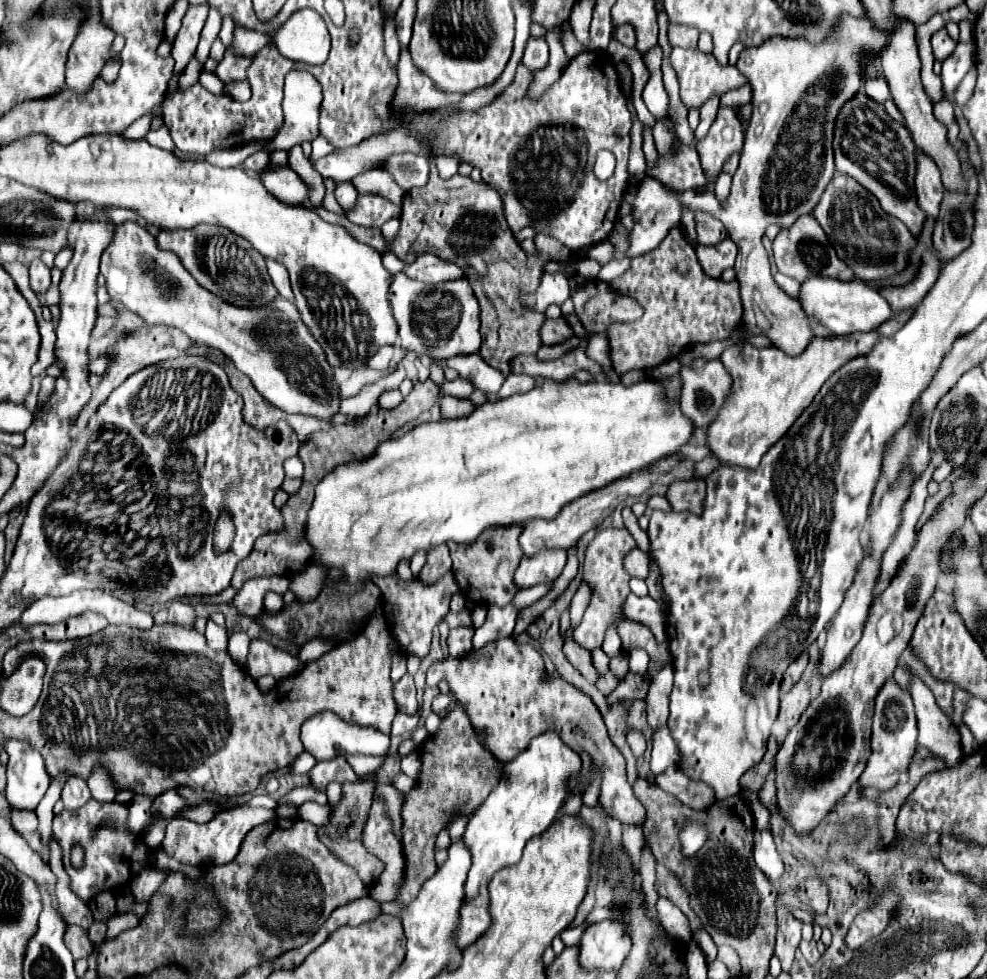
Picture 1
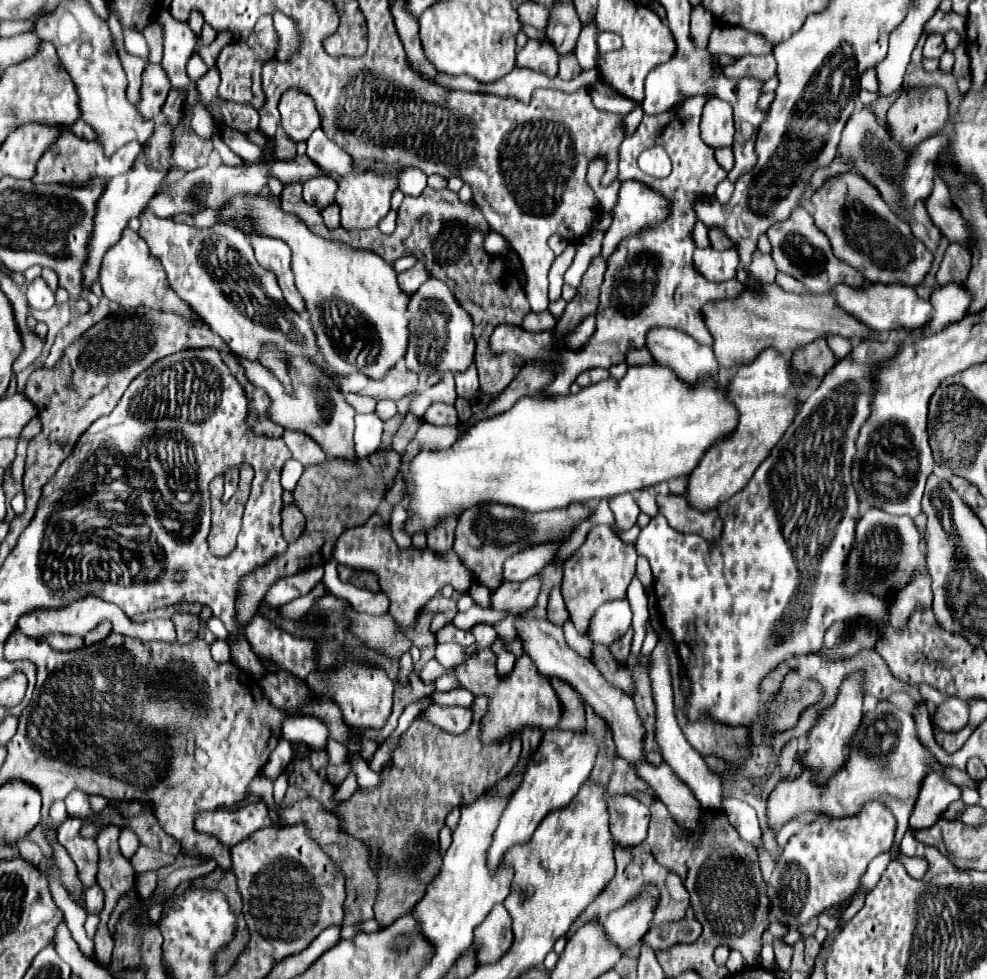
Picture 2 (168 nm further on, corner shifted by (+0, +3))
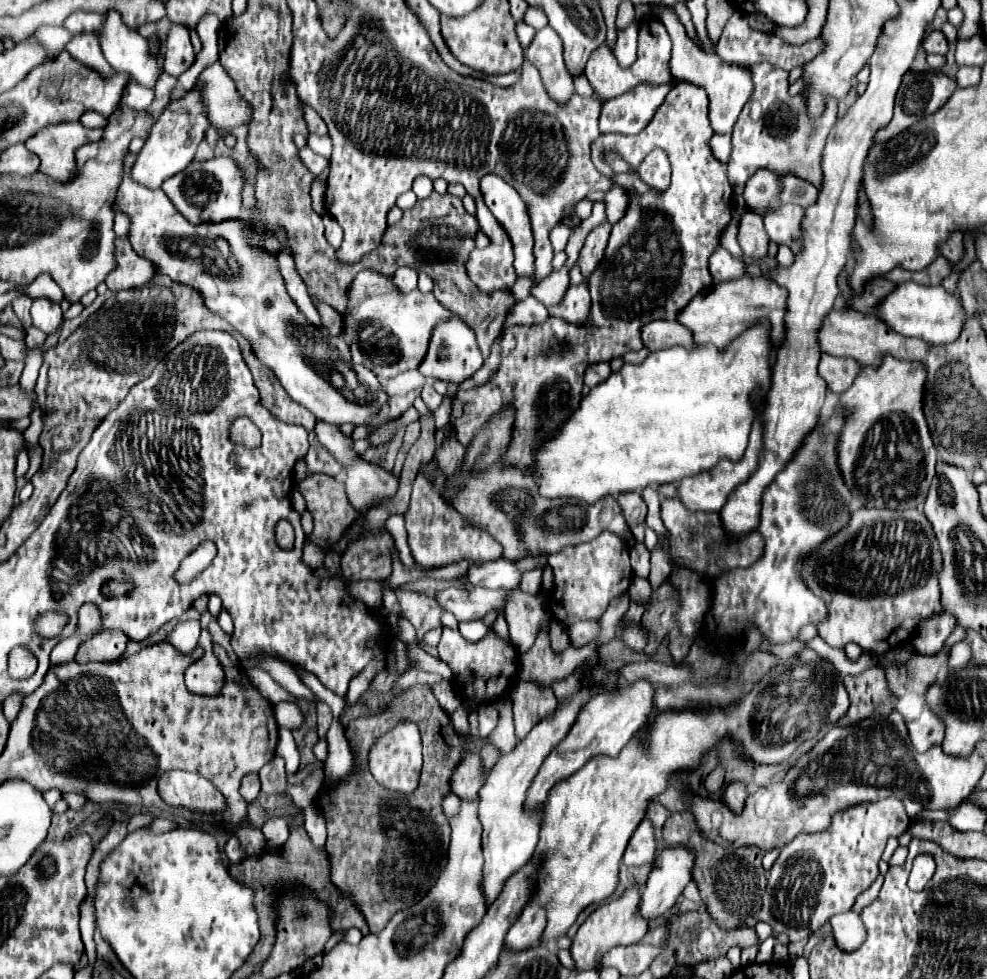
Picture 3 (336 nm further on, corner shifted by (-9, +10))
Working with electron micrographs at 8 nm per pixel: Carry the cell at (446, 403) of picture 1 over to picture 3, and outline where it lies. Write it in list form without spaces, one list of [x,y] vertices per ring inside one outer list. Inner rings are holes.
[[[426,384],[426,386],[422,388],[422,400],[424,400],[424,404],[428,406],[428,410],[430,410],[430,412],[434,412],[434,410],[442,404],[444,396],[440,396],[440,394],[434,390],[434,386],[432,386],[432,384]]]

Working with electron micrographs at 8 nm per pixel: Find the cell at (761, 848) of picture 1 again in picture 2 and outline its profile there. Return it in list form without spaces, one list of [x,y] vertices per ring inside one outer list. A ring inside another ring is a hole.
[[[723,799],[723,803],[719,805],[719,811],[727,815],[727,821],[737,829],[743,841],[753,843],[753,845],[761,841],[761,827],[751,805],[739,799]]]

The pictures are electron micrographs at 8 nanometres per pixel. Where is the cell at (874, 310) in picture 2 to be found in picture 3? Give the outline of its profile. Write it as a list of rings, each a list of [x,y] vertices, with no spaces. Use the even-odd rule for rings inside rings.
[[[914,282],[898,284],[898,288],[876,306],[876,314],[898,334],[922,338],[930,344],[952,342],[960,334],[964,322],[964,312],[954,294],[948,294],[942,286],[920,286]]]

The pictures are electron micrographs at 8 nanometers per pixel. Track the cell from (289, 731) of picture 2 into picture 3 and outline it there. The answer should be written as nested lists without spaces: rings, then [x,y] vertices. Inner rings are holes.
[[[278,702],[278,704],[274,704],[274,712],[276,712],[278,726],[288,728],[288,730],[298,730],[306,722],[302,712],[300,712],[300,708],[296,704],[292,704],[292,702]]]

